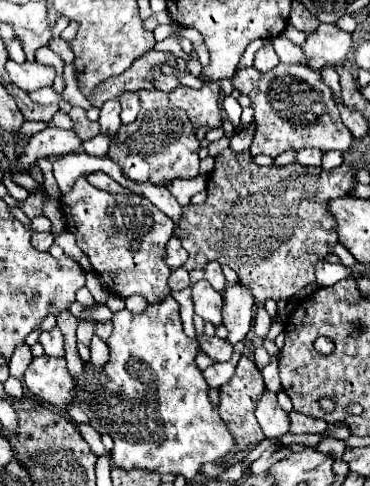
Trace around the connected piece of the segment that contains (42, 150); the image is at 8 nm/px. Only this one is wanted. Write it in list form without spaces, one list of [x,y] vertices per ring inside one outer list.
[[[46,128],[34,134],[24,146],[20,158],[16,160],[16,170],[28,170],[38,158],[54,158],[70,152],[78,152],[82,140],[74,134],[74,130],[62,128]]]

